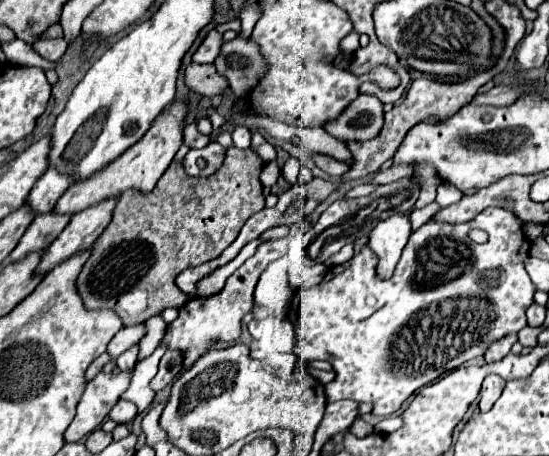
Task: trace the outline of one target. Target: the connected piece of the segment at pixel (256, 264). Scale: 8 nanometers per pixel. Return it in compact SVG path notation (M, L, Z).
M289 238L261 242L257 252L241 268L235 270L235 274L227 280L227 284L225 284L225 288L221 292L217 292L213 296L207 296L207 298L193 298L179 310L177 320L173 324L169 324L169 328L167 328L165 336L163 336L163 342L171 350L175 350L175 348L183 350L185 368L193 366L193 362L199 360L211 348L213 338L217 338L219 342L233 342L233 340L239 338L239 334L241 334L241 318L253 306L253 290L255 290L255 284L257 284L259 276L263 274L263 270L273 260L287 254L287 244L289 244Z

